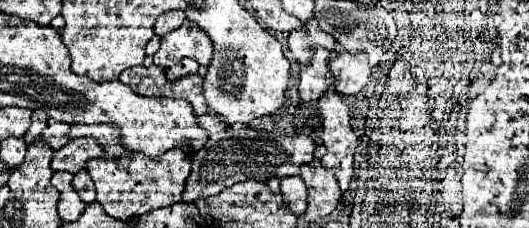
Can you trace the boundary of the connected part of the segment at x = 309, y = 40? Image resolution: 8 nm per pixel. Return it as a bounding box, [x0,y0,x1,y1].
[289,18,341,64]

